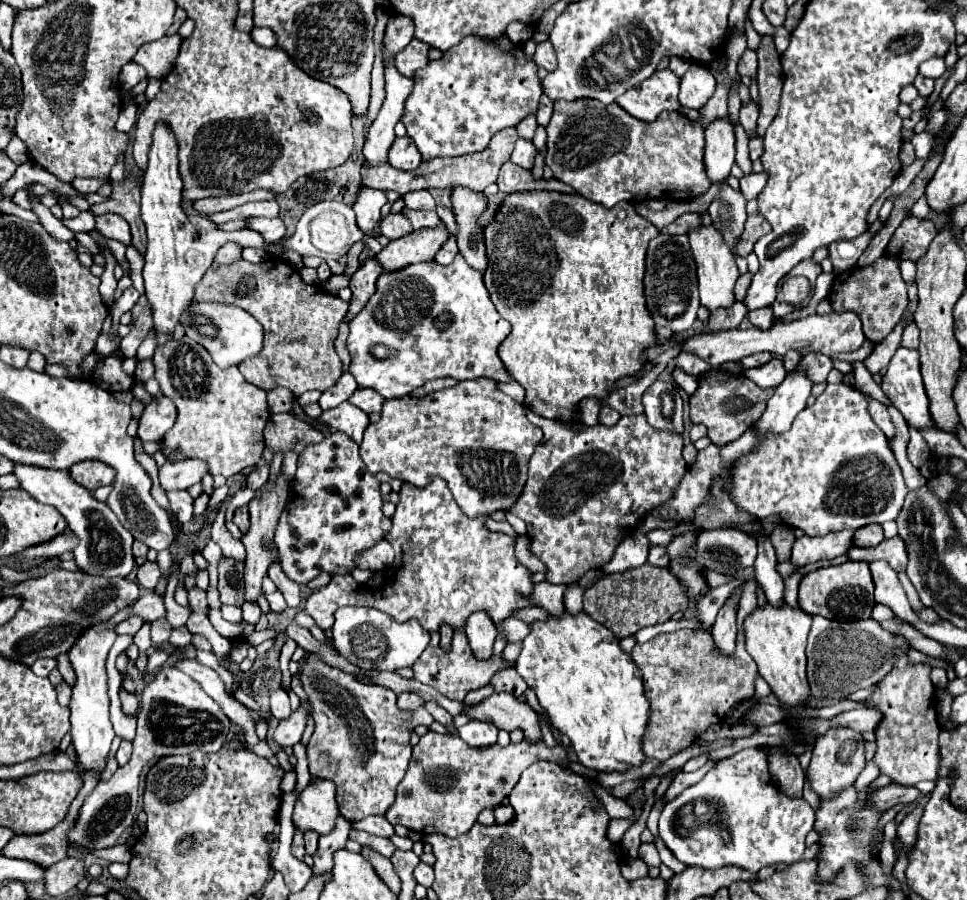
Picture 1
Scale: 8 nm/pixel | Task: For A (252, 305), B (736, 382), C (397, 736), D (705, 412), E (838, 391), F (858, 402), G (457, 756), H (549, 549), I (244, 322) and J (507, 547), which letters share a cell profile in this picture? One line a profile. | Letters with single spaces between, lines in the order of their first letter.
A
B D
C
E F
G
H
I
J

